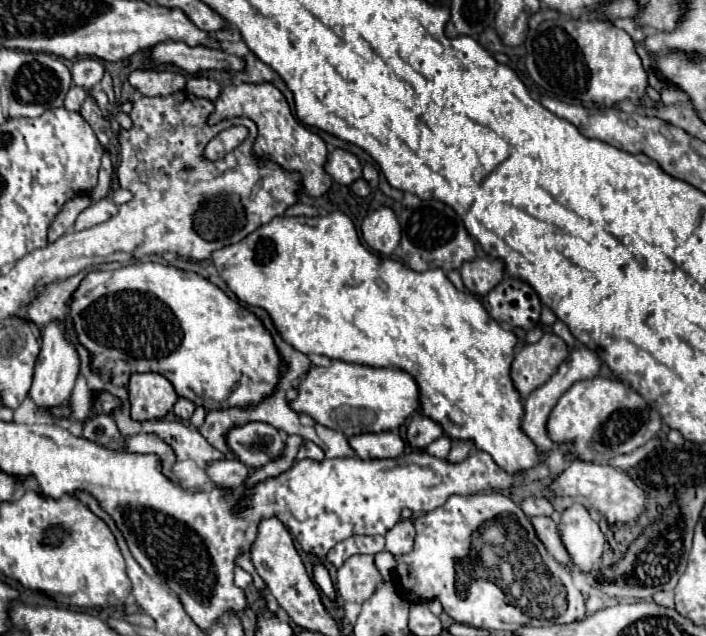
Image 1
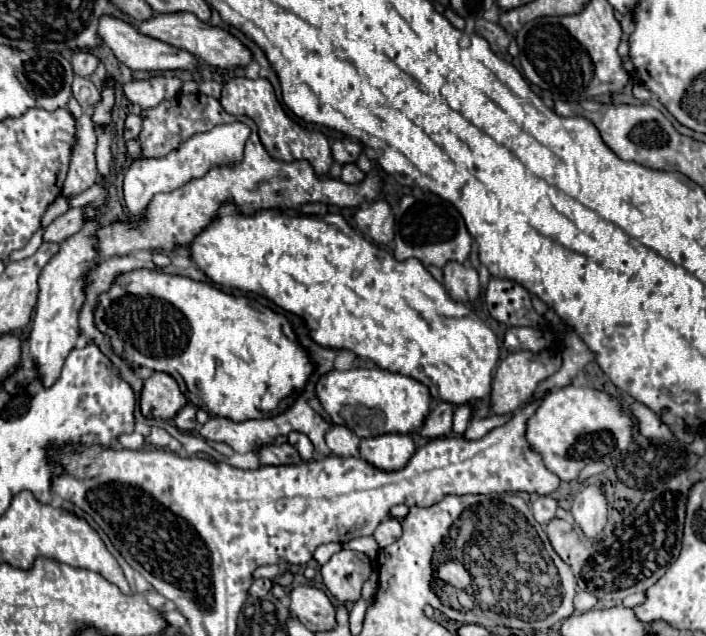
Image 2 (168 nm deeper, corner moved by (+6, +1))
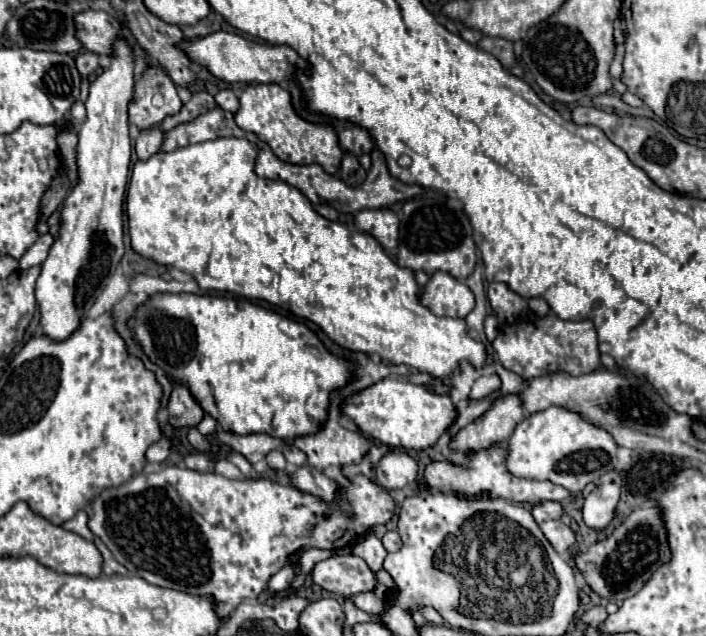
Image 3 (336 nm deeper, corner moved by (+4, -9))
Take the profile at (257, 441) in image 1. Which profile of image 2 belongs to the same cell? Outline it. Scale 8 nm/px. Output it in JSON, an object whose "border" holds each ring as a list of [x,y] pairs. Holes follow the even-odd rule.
{"border":[[[275,443],[263,445],[263,447],[259,447],[257,457],[259,457],[261,465],[293,465],[293,463],[301,463],[299,453],[289,443],[285,443],[285,445],[275,445]]]}

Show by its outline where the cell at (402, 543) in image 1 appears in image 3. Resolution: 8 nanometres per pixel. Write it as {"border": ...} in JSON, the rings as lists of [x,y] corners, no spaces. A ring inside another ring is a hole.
{"border":[[[387,531],[381,541],[383,541],[387,551],[399,551],[399,547],[401,547],[401,539],[399,539],[397,531]]]}

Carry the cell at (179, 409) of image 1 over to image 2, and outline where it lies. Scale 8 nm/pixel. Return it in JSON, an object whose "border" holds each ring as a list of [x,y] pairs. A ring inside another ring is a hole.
{"border":[[[187,403],[177,415],[175,415],[175,425],[181,429],[181,431],[193,431],[195,429],[195,407],[191,403]]]}

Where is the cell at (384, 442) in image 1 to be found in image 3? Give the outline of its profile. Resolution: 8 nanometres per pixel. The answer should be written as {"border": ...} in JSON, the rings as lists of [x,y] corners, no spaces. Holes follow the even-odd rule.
{"border":[[[389,453],[377,463],[377,483],[387,491],[403,489],[405,485],[415,483],[419,465],[407,453]]]}

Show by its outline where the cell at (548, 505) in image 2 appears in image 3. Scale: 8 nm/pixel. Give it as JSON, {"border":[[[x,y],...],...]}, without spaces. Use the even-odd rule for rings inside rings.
{"border":[[[545,521],[541,525],[543,535],[547,537],[547,541],[553,545],[553,549],[559,555],[565,555],[571,551],[571,547],[575,545],[575,533],[571,527],[567,527],[561,521]]]}

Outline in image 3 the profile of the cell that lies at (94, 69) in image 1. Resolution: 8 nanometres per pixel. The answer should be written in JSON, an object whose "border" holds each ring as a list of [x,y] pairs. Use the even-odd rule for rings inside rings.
{"border":[[[81,51],[75,61],[77,61],[77,69],[83,77],[89,77],[89,73],[93,73],[99,67],[99,55],[97,53],[89,53],[89,51]]]}

